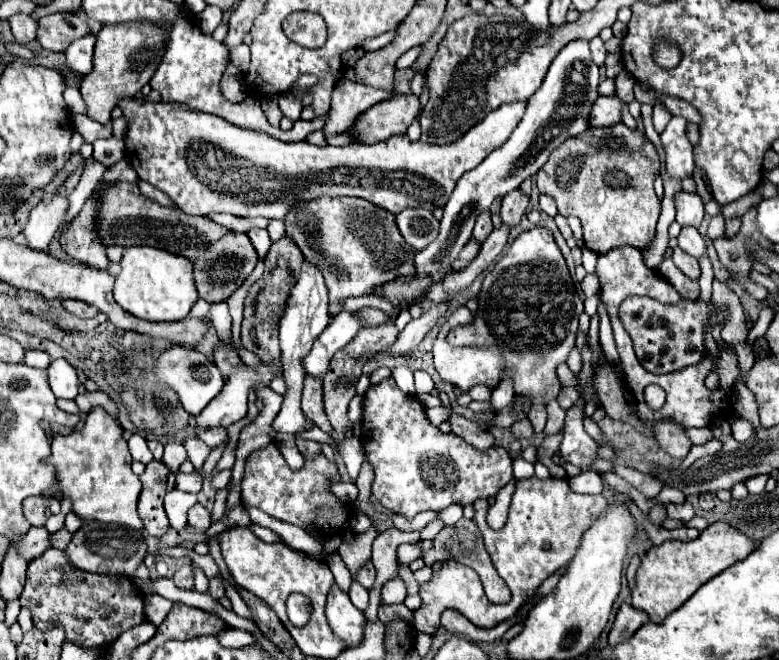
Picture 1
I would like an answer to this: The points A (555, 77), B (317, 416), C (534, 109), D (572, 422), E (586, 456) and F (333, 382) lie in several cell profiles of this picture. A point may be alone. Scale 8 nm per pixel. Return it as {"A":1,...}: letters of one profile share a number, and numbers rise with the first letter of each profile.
{"A":1,"B":2,"C":1,"D":3,"E":3,"F":4}

